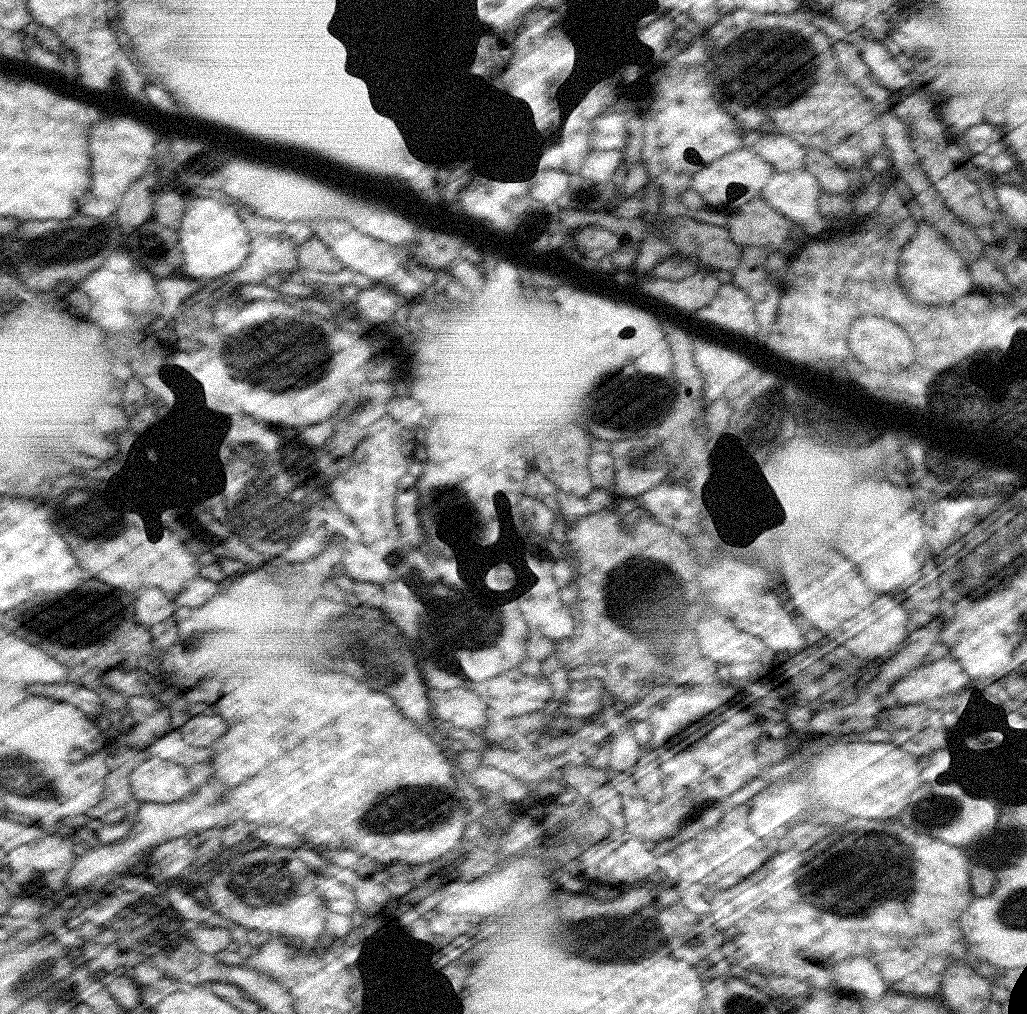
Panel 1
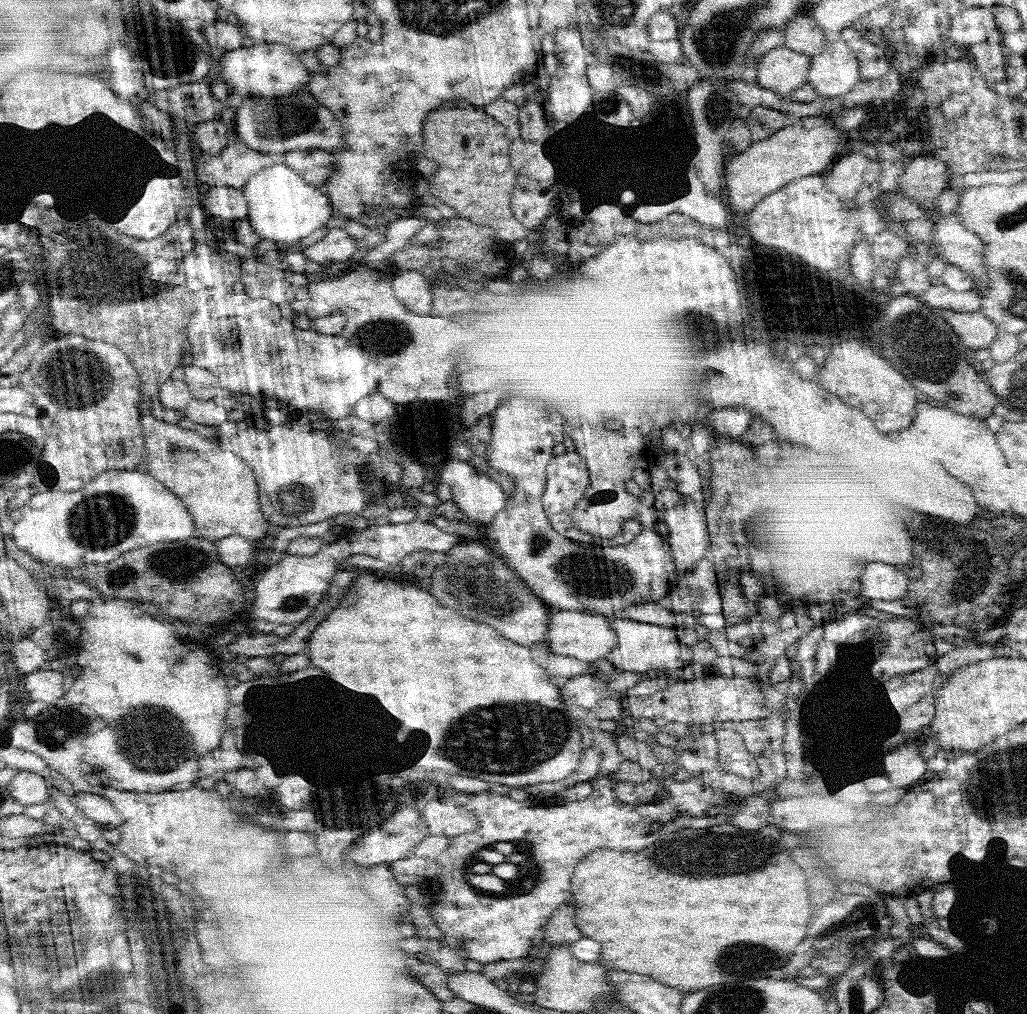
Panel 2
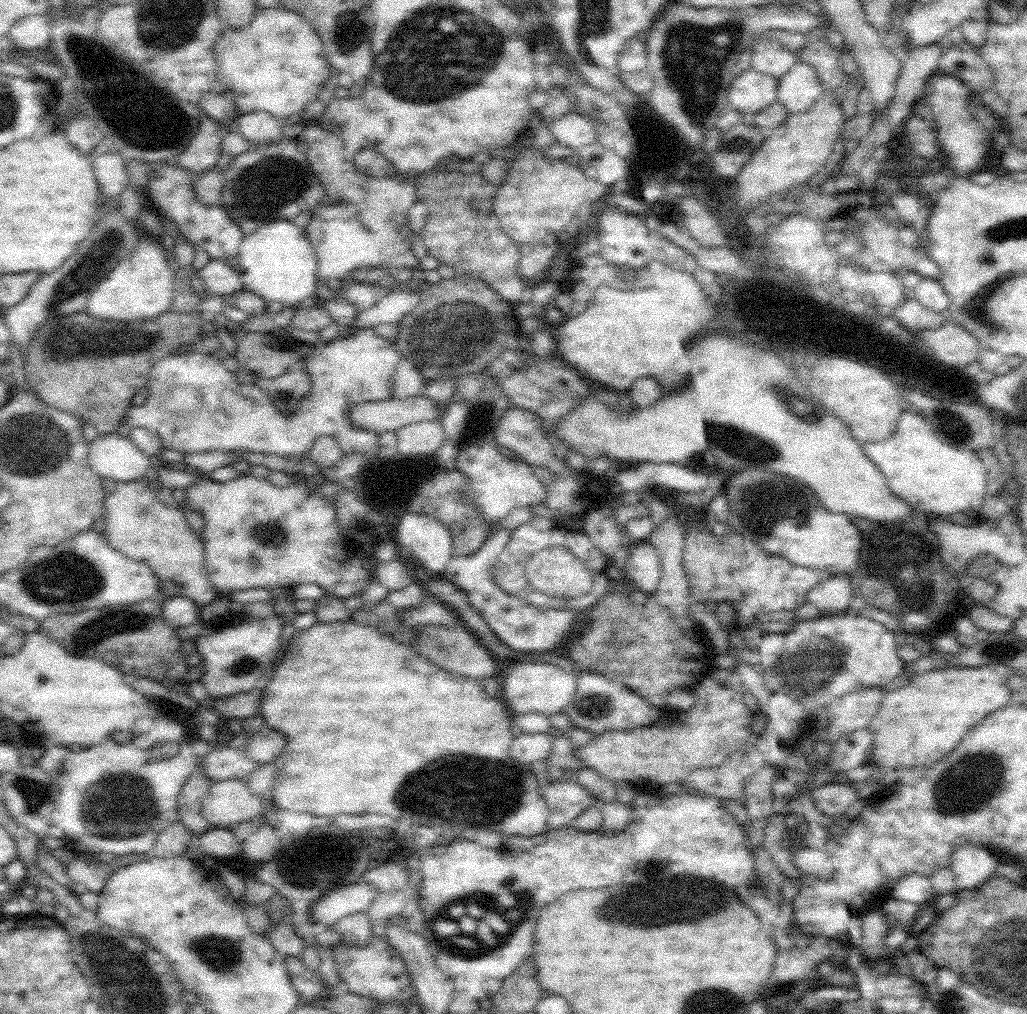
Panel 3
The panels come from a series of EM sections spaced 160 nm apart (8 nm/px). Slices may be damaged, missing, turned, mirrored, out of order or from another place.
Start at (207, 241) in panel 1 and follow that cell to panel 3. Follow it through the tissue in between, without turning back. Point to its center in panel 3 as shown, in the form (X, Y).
(277, 263)

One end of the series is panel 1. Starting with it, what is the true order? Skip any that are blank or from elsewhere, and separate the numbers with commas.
1, 2, 3

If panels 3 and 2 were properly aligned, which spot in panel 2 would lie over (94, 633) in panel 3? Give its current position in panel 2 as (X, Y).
(135, 566)

